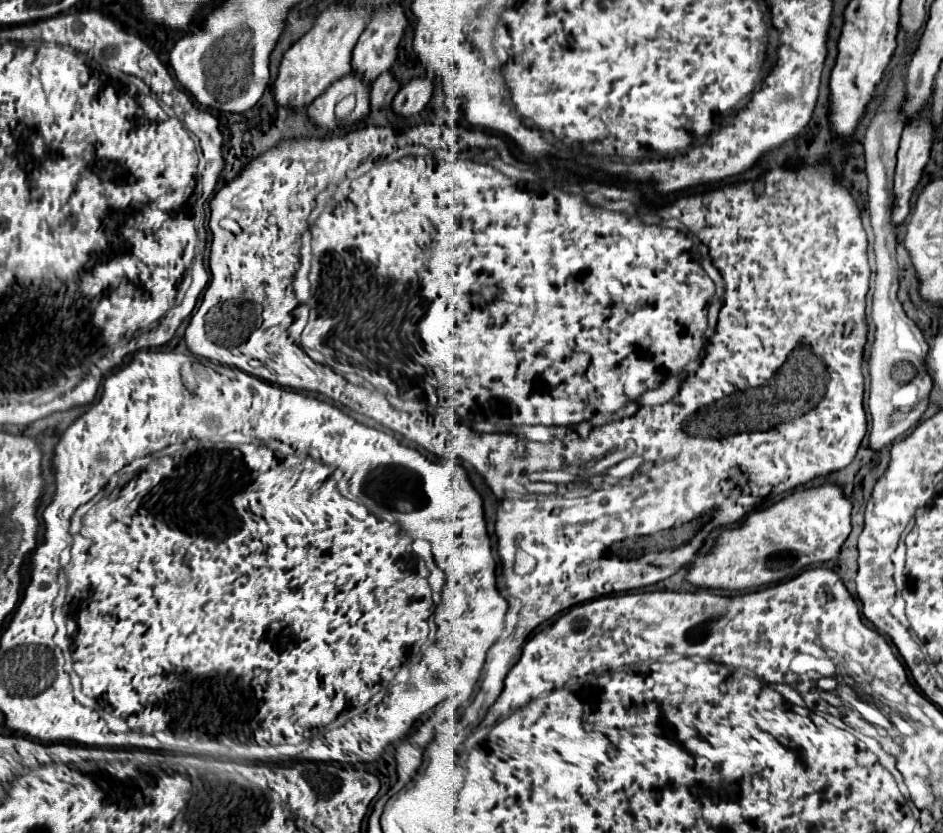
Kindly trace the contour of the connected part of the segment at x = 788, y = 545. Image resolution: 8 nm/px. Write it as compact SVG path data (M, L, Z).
M820 483L796 491L766 509L752 511L742 525L724 529L718 535L716 545L688 565L686 581L696 589L722 591L758 589L788 581L802 569L832 561L840 555L852 529L850 515L852 501L838 483Z

